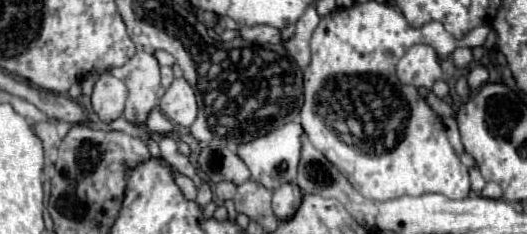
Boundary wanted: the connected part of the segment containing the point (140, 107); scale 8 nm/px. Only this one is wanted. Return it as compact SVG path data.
M137 52L125 66L113 68L111 74L125 82L129 88L129 98L123 114L125 120L143 126L149 112L157 106L159 62L151 52Z

